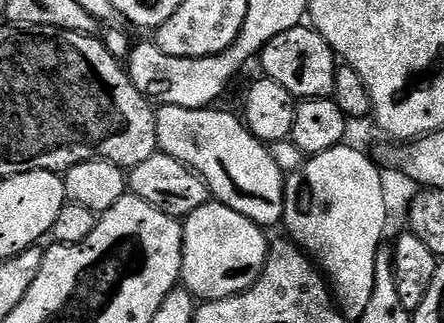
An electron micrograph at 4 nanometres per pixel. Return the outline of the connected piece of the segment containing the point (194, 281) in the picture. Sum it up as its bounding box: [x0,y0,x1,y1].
[181,201,268,301]

